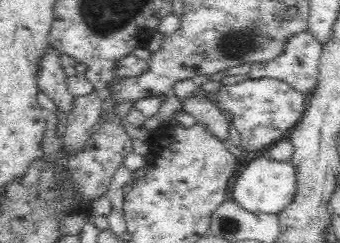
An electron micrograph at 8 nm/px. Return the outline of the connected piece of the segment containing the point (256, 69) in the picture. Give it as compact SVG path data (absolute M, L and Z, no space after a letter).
M301 31L288 40L285 50L277 58L252 64L248 77L279 79L308 97L317 85L321 50L320 43L312 35Z

